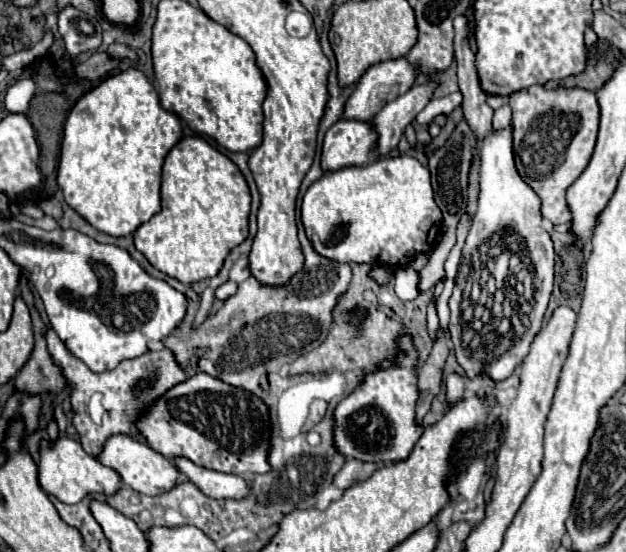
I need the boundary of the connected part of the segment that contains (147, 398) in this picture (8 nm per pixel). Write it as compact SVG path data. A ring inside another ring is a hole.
M48 329L48 351L54 357L54 363L62 369L66 381L70 381L74 385L70 399L72 399L72 407L76 411L74 417L74 427L80 433L80 443L84 447L84 451L88 455L98 455L102 451L104 441L114 435L114 433L126 433L130 437L136 437L138 441L144 441L136 427L134 421L138 419L138 415L154 401L158 399L166 389L174 387L176 383L186 379L186 373L178 367L178 363L174 361L174 355L168 349L160 349L160 351L148 351L140 357L134 359L126 359L122 361L116 369L112 371L104 371L104 373L94 373L90 371L78 357L74 357L70 353L70 349L62 343L62 339ZM94 393L102 393L104 395L104 423L96 425L90 415L88 415L88 401Z

